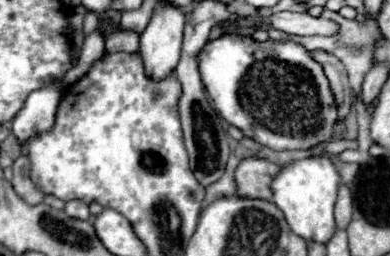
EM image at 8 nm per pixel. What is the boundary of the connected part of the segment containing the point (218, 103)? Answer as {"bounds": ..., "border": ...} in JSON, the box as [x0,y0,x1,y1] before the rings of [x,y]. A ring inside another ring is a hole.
{"bounds":[197,33,337,149],"border":[[[225,33],[221,35],[219,39],[215,41],[207,41],[207,45],[199,51],[197,55],[197,63],[199,63],[199,73],[201,73],[201,81],[211,97],[211,101],[215,103],[215,109],[219,111],[219,115],[229,123],[229,125],[235,125],[237,129],[243,131],[243,135],[259,141],[261,145],[267,145],[271,149],[309,149],[325,139],[331,137],[331,131],[333,131],[333,125],[337,123],[337,109],[335,109],[335,99],[331,97],[331,89],[329,89],[329,81],[323,73],[323,67],[311,57],[307,55],[307,51],[303,51],[303,47],[299,47],[297,43],[287,43],[287,41],[265,41],[265,43],[259,43],[259,41],[253,41],[251,37],[241,37],[241,35],[235,35],[235,33]]]}

